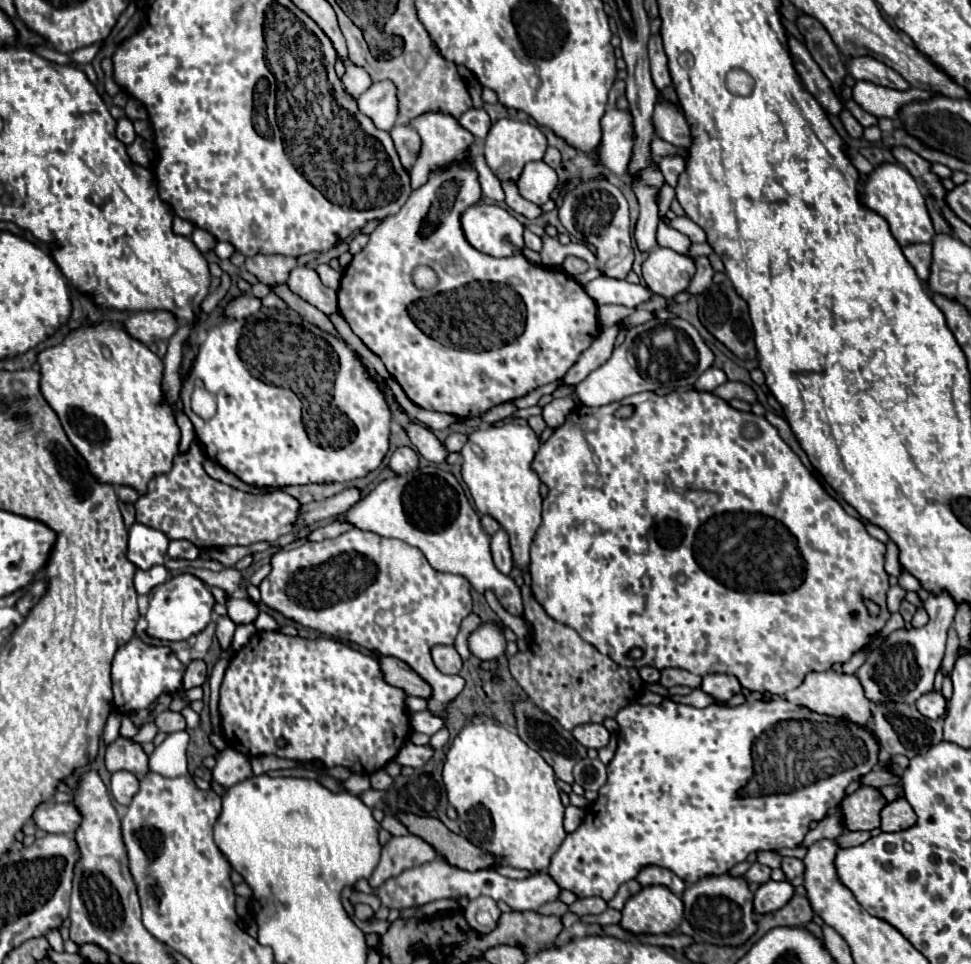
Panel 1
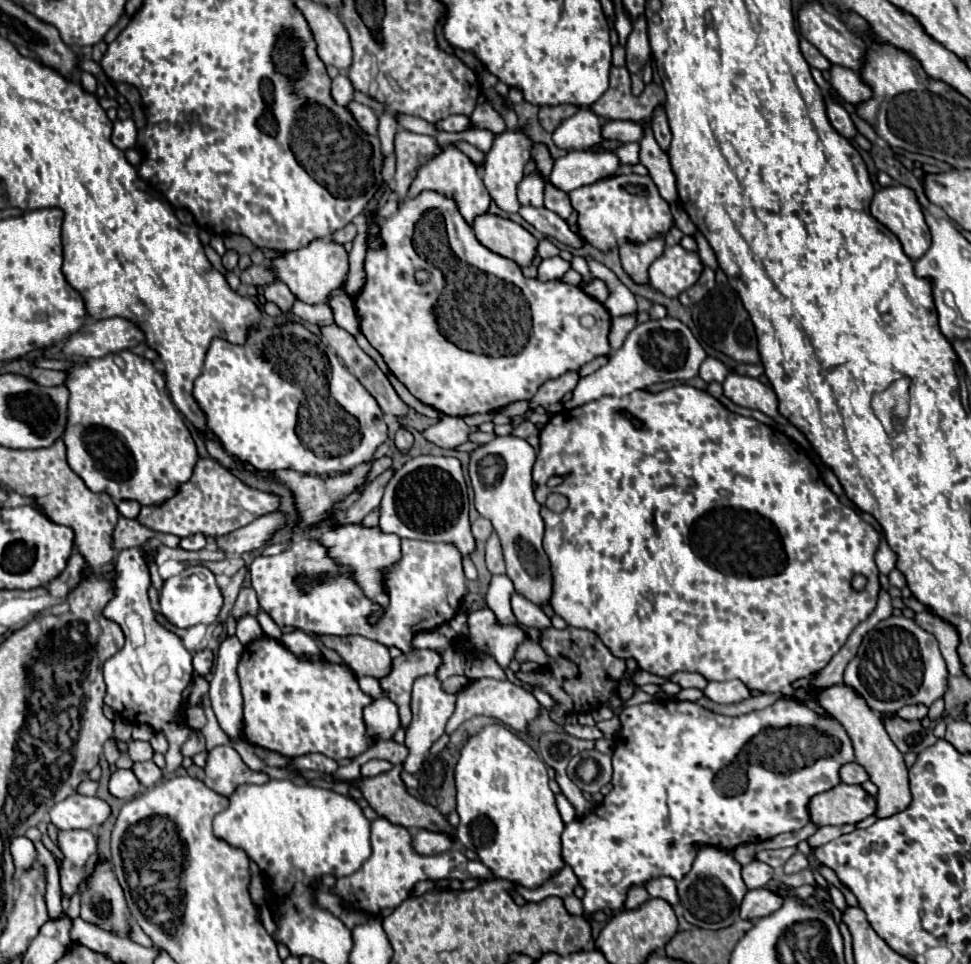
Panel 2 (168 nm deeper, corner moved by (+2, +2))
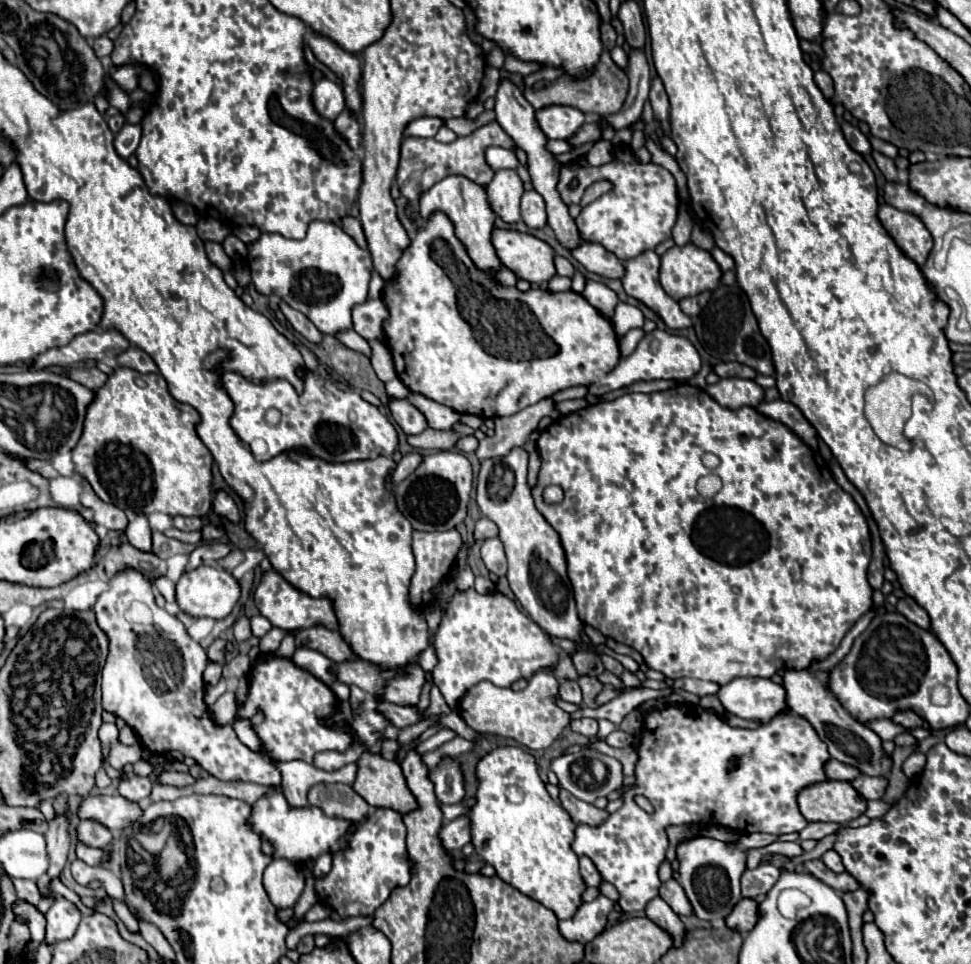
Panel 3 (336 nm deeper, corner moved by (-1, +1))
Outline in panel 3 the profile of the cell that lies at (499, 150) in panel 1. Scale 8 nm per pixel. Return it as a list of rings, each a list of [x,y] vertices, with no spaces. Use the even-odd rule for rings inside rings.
[[[499,169],[495,171],[493,181],[487,185],[489,203],[493,211],[507,223],[517,223],[521,219],[519,199],[523,195],[523,181],[519,179],[515,169]]]

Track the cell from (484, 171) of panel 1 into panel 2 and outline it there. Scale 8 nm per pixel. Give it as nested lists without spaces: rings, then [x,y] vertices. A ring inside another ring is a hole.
[[[452,142],[454,144],[454,148],[458,148],[458,150],[462,150],[470,160],[474,160],[476,164],[480,164],[482,160],[484,160],[484,152],[480,152],[476,146],[472,146],[472,144],[468,144],[468,142]]]

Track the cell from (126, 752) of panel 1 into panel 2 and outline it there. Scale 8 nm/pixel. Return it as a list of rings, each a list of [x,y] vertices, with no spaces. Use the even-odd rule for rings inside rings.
[[[136,762],[132,772],[136,774],[136,778],[144,784],[144,786],[154,786],[156,782],[162,780],[164,772],[154,764],[154,762]]]

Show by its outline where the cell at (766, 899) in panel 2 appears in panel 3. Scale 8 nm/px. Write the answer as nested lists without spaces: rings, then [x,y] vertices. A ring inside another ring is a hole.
[[[741,899],[733,913],[727,917],[727,925],[737,931],[749,933],[759,921],[759,903],[755,899]]]

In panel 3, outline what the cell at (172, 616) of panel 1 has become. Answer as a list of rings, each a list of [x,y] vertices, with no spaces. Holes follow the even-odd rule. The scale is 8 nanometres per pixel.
[[[201,565],[193,571],[187,571],[179,581],[177,581],[177,589],[175,589],[175,599],[177,605],[183,613],[191,615],[191,617],[211,617],[211,619],[223,619],[231,613],[231,609],[235,607],[237,599],[239,599],[239,583],[225,571],[219,567],[207,567]]]

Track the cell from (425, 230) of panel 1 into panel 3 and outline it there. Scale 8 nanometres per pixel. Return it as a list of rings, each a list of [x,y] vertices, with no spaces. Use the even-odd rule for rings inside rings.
[[[435,211],[429,215],[427,223],[423,227],[417,227],[415,237],[411,239],[409,247],[403,251],[401,259],[395,265],[395,275],[385,281],[383,287],[383,303],[389,309],[389,317],[383,323],[383,341],[389,347],[391,355],[393,355],[393,365],[395,371],[399,375],[399,379],[405,383],[405,387],[413,393],[419,393],[431,401],[437,401],[445,407],[451,407],[457,413],[467,413],[467,415],[477,415],[477,417],[503,417],[503,415],[513,415],[521,409],[521,399],[527,395],[529,391],[529,405],[555,395],[561,389],[567,387],[575,387],[575,385],[591,385],[593,381],[597,381],[597,377],[607,375],[609,371],[615,369],[621,353],[619,353],[619,345],[617,345],[617,335],[613,331],[613,325],[607,317],[603,317],[583,295],[575,293],[575,291],[561,291],[561,293],[553,293],[553,291],[545,291],[539,287],[531,287],[529,291],[519,291],[517,287],[503,287],[497,279],[493,271],[485,271],[479,269],[465,245],[457,239],[455,235],[455,225],[451,223],[451,219],[441,213]]]

